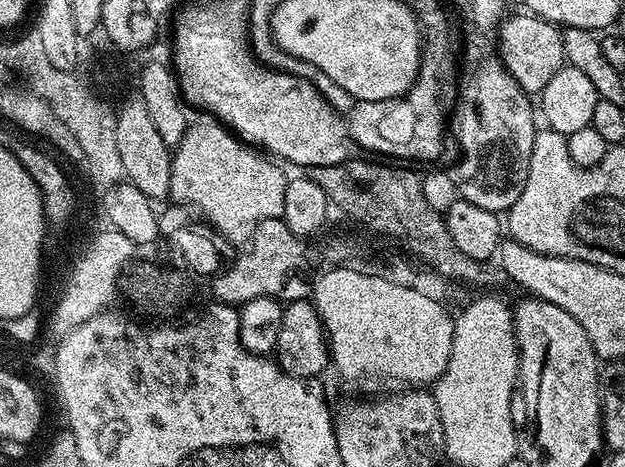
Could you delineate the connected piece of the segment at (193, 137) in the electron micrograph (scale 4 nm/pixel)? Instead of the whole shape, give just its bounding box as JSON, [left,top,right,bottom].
[169,117,287,245]

